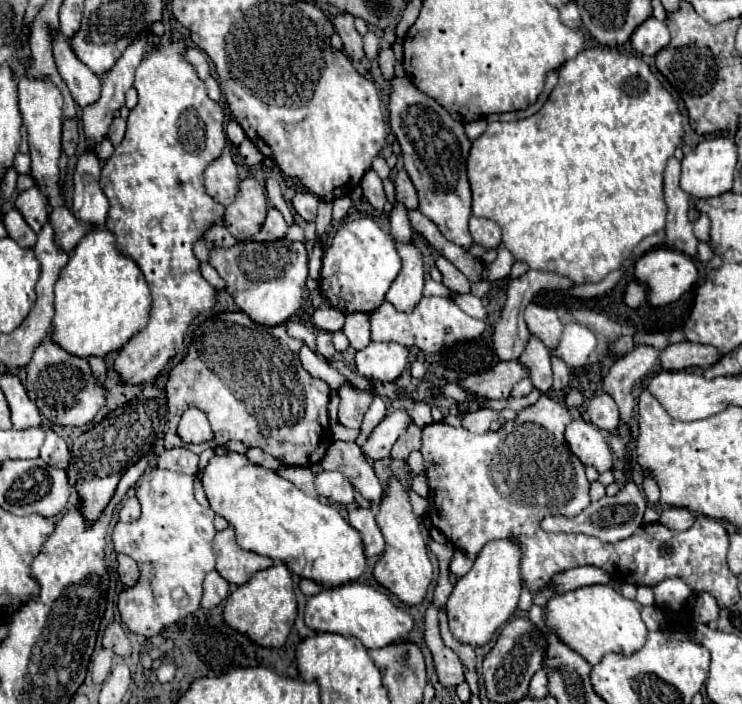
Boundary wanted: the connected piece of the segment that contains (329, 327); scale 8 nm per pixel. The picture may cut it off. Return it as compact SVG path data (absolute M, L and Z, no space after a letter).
M323 308L323 310L315 310L313 320L315 320L319 330L337 332L345 324L345 314L341 310L335 310L335 308Z

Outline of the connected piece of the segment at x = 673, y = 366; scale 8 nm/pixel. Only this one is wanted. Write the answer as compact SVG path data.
M681 342L681 344L671 344L663 350L661 356L661 368L675 372L675 370L685 370L689 366L701 366L709 368L719 360L719 352L711 346L705 344L693 344L693 342Z

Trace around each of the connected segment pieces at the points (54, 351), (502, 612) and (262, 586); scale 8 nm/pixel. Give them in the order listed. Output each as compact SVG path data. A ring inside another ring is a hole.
M47 336L35 348L33 358L25 368L25 388L31 402L39 406L41 416L51 426L83 426L93 420L107 400L105 386L91 372L87 358L65 352L57 342L51 340L51 336Z
M517 538L491 540L477 554L473 568L457 580L449 600L447 618L451 634L471 646L481 646L489 642L495 630L515 612L521 594L521 548Z
M277 562L275 566L253 574L253 578L247 584L235 588L229 594L223 616L225 622L231 624L231 628L249 636L255 644L267 648L283 646L297 616L297 598L295 598L293 576L289 568L283 562Z

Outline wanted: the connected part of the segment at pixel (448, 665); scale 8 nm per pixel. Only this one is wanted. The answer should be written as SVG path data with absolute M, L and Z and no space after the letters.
M431 604L425 612L425 644L433 656L433 666L437 672L437 678L447 688L457 688L463 678L463 666L459 658L449 650L439 634L439 620L437 620L437 608Z

